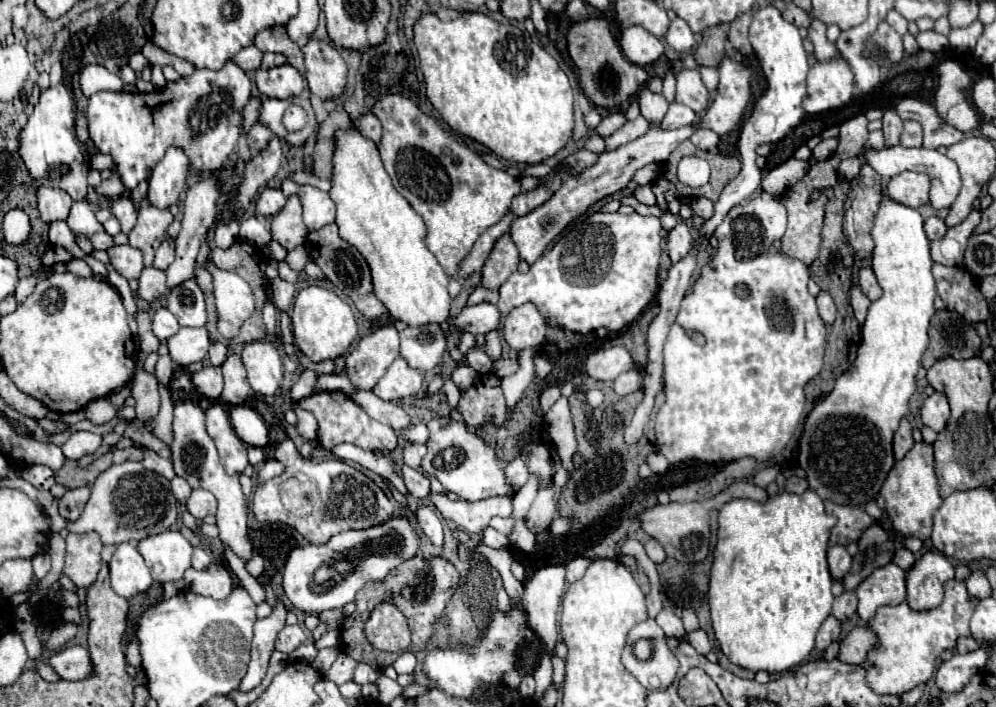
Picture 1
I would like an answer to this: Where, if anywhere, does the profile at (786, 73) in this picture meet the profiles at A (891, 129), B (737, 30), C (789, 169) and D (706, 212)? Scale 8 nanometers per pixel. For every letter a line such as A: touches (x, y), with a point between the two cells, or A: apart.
A: apart
B: touches (748, 32)
C: touches (761, 179)
D: touches (713, 213)

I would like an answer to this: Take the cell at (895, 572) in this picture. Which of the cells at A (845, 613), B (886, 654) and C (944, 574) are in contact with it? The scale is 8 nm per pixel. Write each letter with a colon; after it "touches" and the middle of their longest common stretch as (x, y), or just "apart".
A: touches (857, 600)
B: touches (885, 605)
C: touches (906, 585)

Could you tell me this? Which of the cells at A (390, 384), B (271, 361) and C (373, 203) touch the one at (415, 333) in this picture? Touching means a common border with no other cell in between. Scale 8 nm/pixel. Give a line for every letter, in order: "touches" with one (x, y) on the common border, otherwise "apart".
A: touches (411, 366)
B: apart
C: touches (430, 324)

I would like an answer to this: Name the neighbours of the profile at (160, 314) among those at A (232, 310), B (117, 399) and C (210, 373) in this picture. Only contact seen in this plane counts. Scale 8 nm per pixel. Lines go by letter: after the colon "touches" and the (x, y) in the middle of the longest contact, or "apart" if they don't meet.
A: apart
B: apart
C: apart

